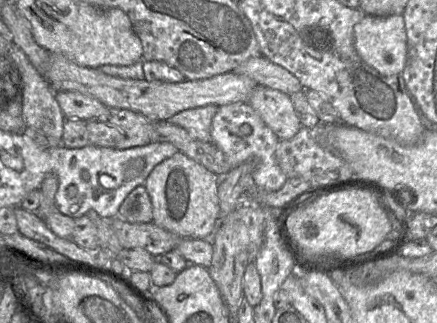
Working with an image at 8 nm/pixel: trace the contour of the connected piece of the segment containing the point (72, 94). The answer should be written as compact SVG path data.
M56 91L55 98L66 119L87 121L104 111L104 104L76 91Z

